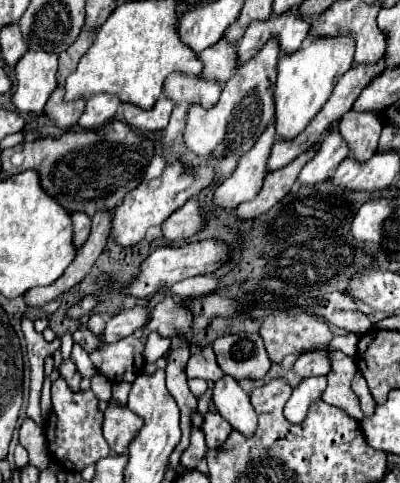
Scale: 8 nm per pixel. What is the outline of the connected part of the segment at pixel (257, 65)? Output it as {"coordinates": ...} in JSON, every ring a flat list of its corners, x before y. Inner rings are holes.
{"coordinates":[[268,41,248,63,244,63,234,77,230,77,222,89,220,101,212,109,202,109,200,105,192,105,188,109,188,119,184,127,184,145,200,159,222,159,230,151,244,155,256,139,264,133,264,129,272,123,274,117,274,79,276,79,276,63,278,63,278,43]]}

